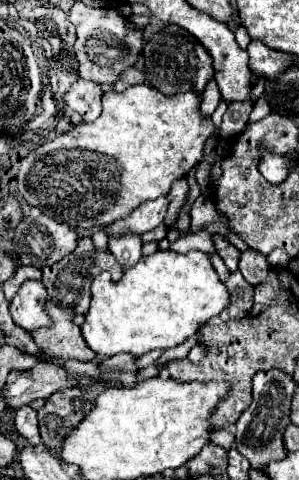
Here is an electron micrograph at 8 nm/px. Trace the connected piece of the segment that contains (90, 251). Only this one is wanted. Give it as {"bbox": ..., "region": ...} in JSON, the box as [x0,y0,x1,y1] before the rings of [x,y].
{"bbox":[32,238,122,362],"region":[[[80,238],[78,246],[72,254],[64,256],[60,262],[56,262],[52,266],[42,268],[42,284],[48,288],[46,314],[52,318],[52,326],[34,330],[32,338],[46,358],[64,358],[64,360],[76,358],[76,360],[86,362],[86,360],[94,360],[98,356],[96,352],[92,352],[88,348],[80,328],[72,320],[74,320],[74,316],[88,312],[90,300],[92,300],[90,284],[92,284],[94,276],[104,270],[108,270],[112,274],[114,282],[122,278],[122,268],[118,264],[118,260],[110,252],[98,252],[90,238]]]}

